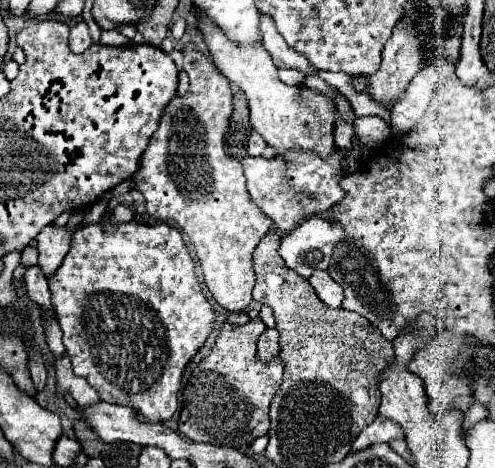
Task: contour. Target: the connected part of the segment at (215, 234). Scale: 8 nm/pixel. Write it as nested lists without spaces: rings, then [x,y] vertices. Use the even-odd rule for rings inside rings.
[[[192,45],[184,49],[184,71],[190,77],[190,89],[166,107],[158,131],[142,155],[142,167],[134,173],[134,189],[146,197],[152,219],[172,221],[192,241],[216,303],[228,311],[244,311],[254,289],[252,251],[272,221],[250,199],[240,161],[224,151],[224,135],[232,115],[230,83]]]

